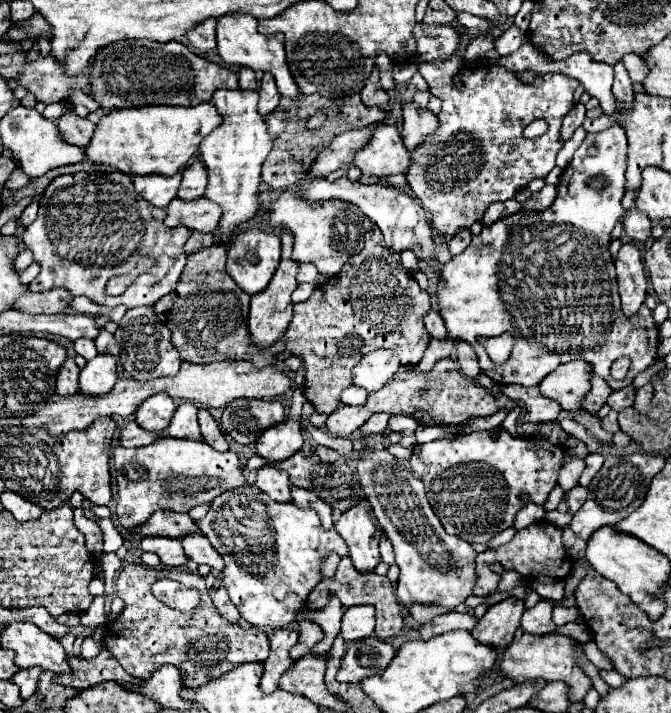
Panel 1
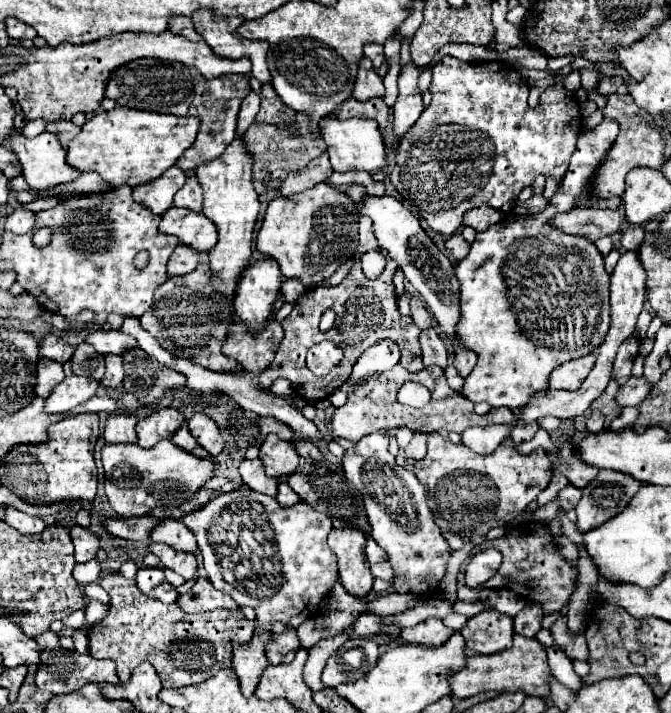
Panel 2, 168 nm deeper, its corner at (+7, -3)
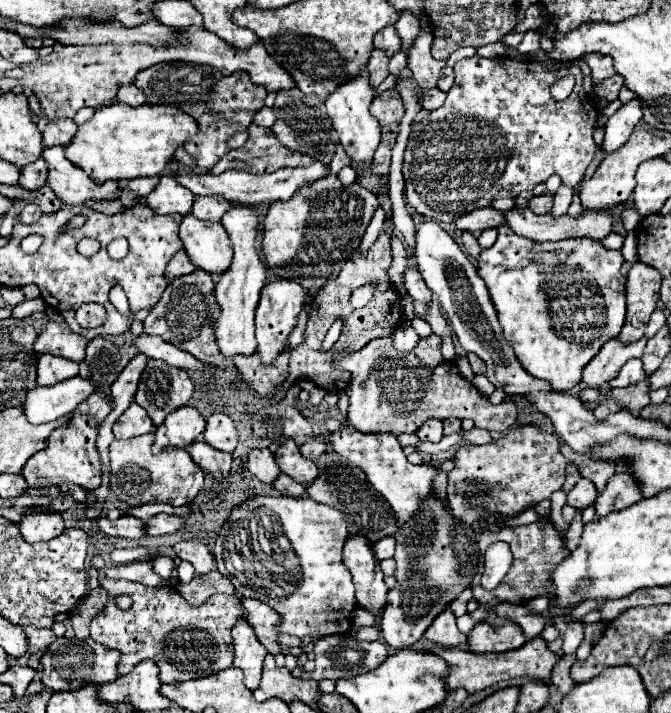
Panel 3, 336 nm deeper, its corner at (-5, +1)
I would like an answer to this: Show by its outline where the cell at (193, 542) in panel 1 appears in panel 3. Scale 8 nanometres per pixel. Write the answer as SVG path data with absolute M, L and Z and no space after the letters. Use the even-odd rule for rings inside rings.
M160 513L160 515L152 517L150 521L146 521L146 529L144 529L144 531L146 531L146 535L156 537L156 535L174 533L174 531L178 531L178 529L182 529L182 527L184 527L184 519L182 519L182 517Z

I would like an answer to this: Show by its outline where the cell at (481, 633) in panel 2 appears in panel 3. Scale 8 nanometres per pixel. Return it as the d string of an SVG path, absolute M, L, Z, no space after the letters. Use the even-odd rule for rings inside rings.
M496 617L494 625L476 623L476 627L468 633L468 645L472 653L504 653L518 649L526 643L524 633L518 625L504 617Z

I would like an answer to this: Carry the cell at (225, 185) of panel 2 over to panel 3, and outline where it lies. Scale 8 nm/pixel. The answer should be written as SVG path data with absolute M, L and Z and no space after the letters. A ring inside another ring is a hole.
M230 207L230 211L222 217L222 225L232 241L234 247L234 261L226 273L220 275L220 281L214 289L220 315L214 323L214 333L216 341L220 347L220 353L224 357L234 357L234 355L252 355L256 353L256 337L254 337L254 311L258 307L260 291L266 283L266 267L258 257L256 249L256 225L258 225L258 215L256 209L252 207Z

